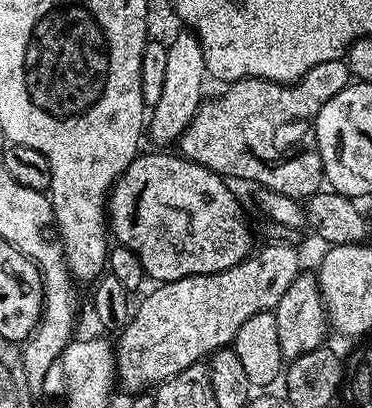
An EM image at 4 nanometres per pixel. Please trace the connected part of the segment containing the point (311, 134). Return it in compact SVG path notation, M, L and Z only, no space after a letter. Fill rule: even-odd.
M344 59L322 61L322 65L314 65L314 69L307 71L295 83L275 83L269 79L237 79L235 83L227 84L223 88L225 91L217 99L209 98L201 102L196 116L179 137L179 154L190 162L208 167L225 177L240 174L244 179L253 179L261 188L307 201L326 183L314 130L316 118L322 105L326 105L330 97L338 97L338 93L342 93L342 89L346 89L351 82L352 70Z

